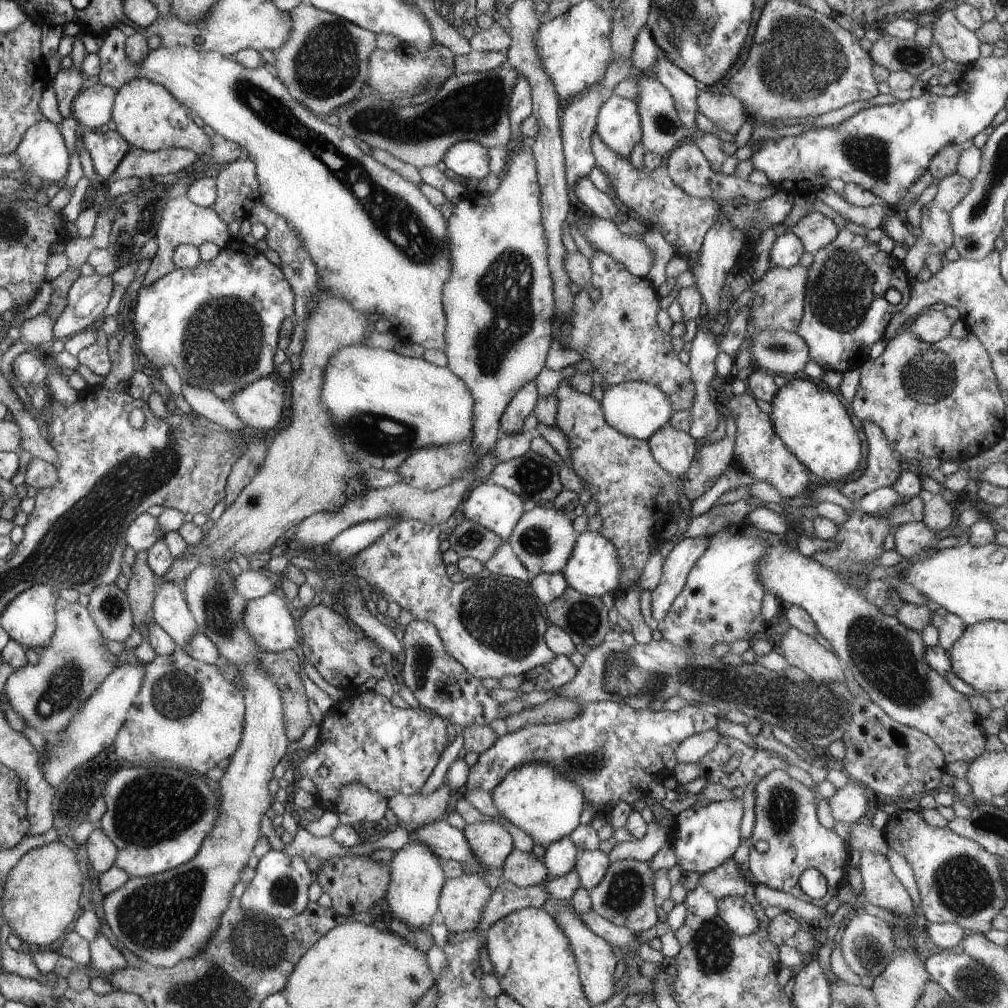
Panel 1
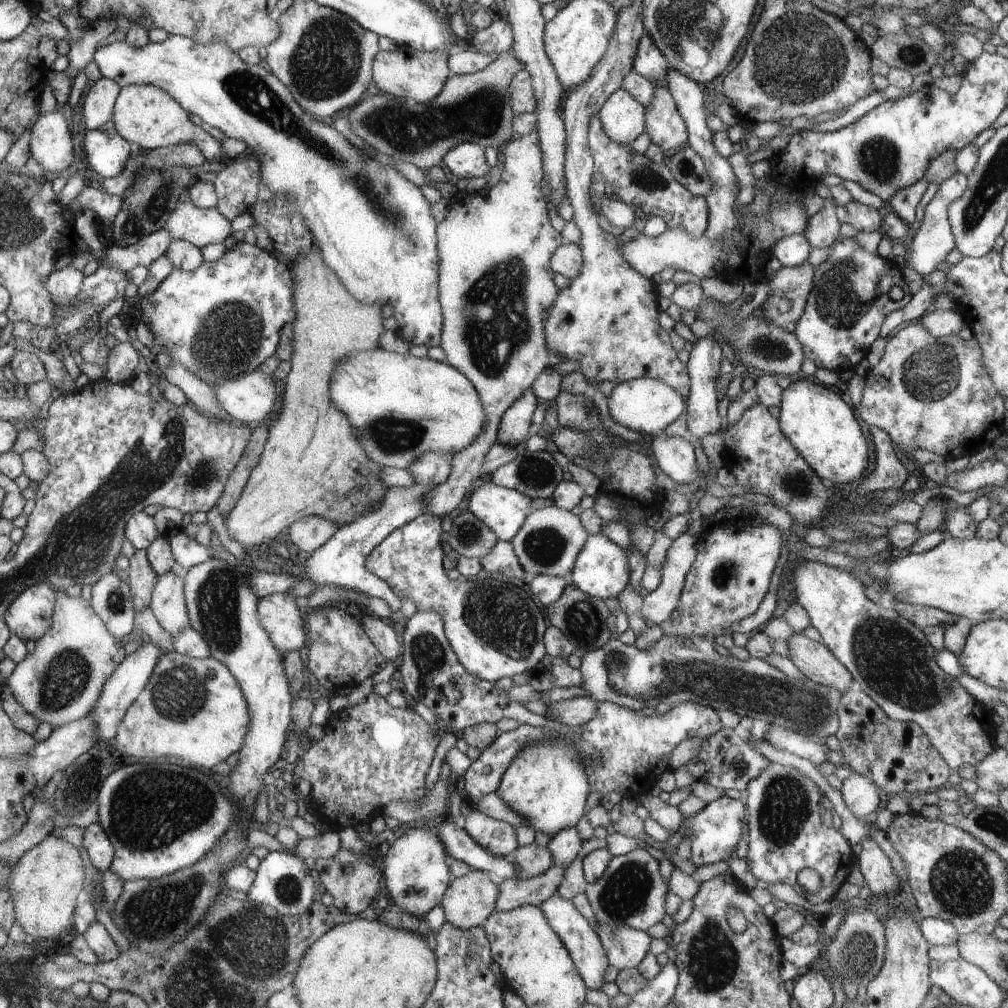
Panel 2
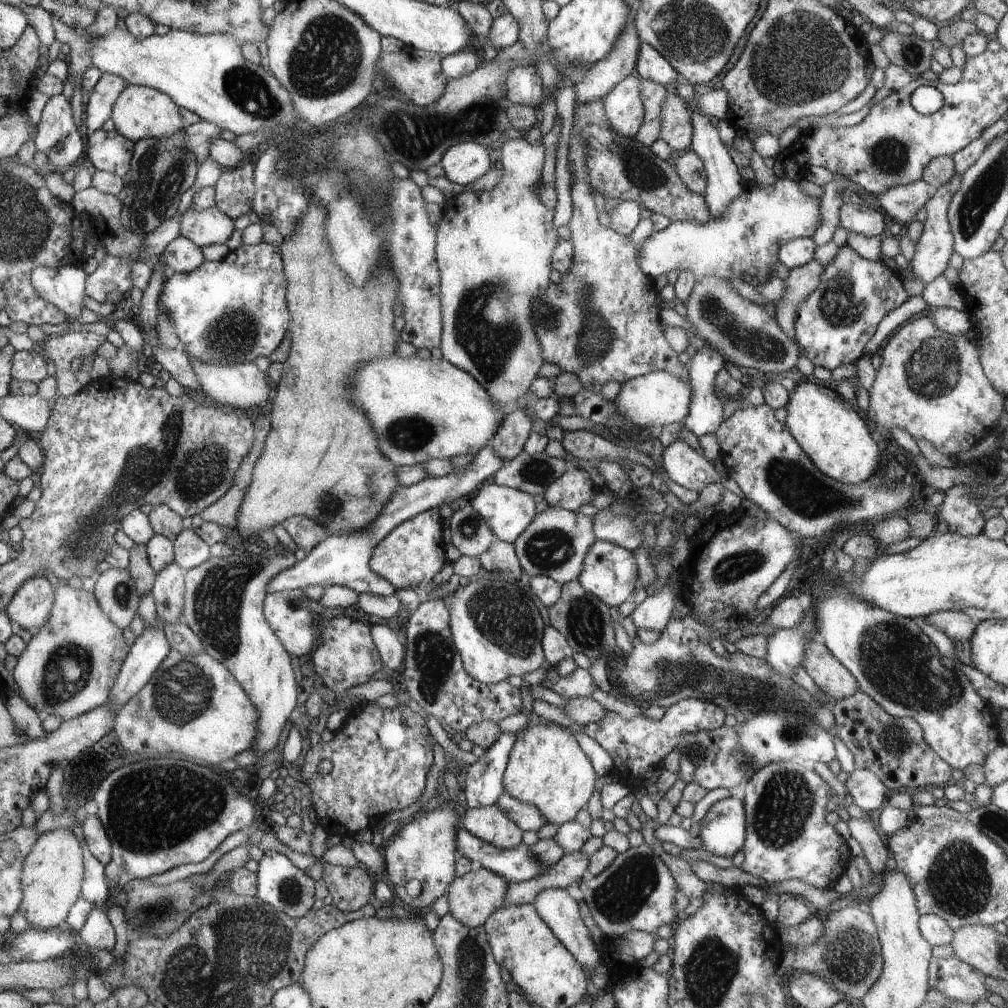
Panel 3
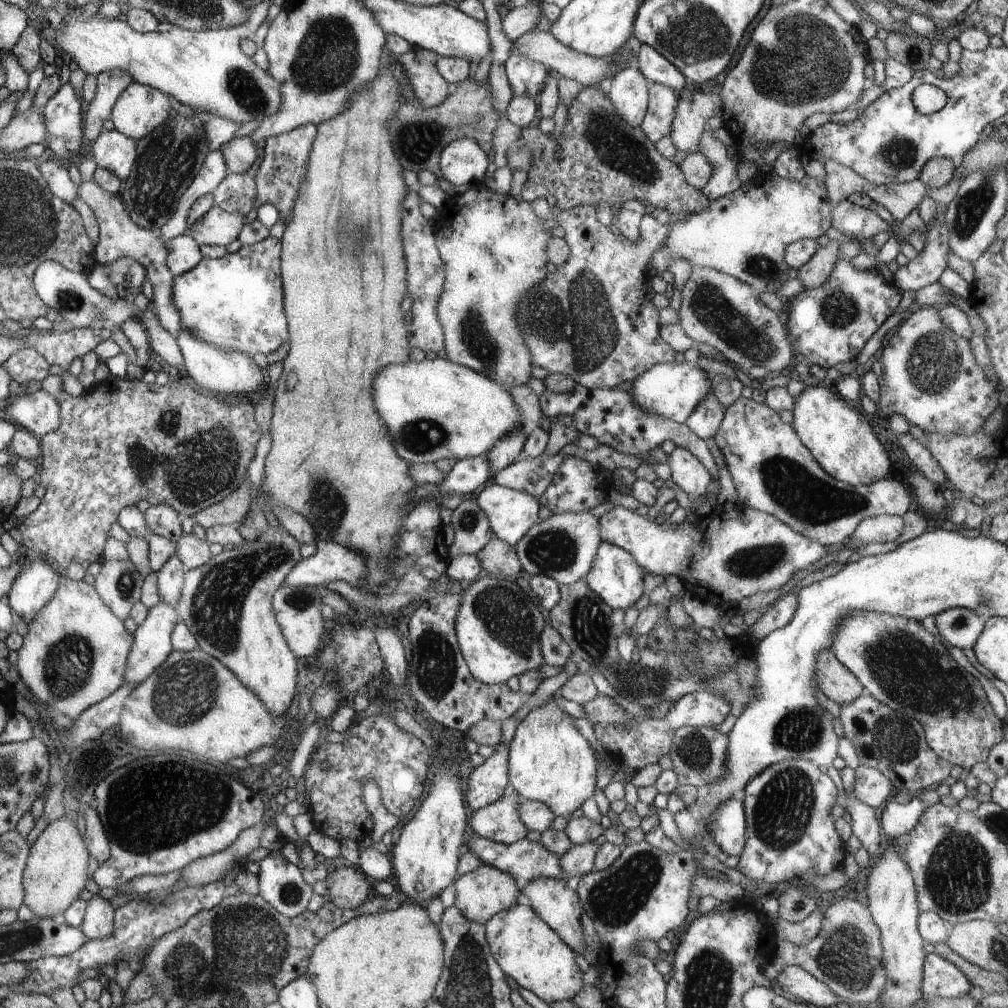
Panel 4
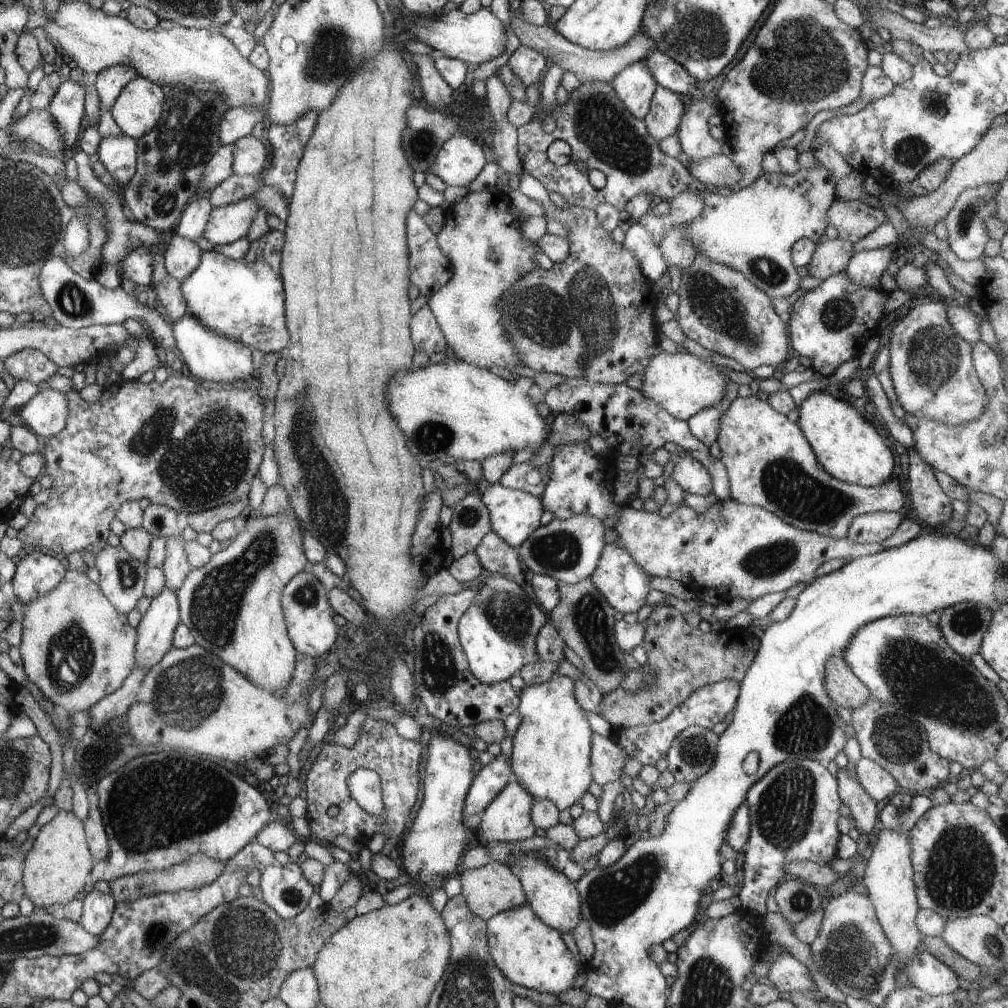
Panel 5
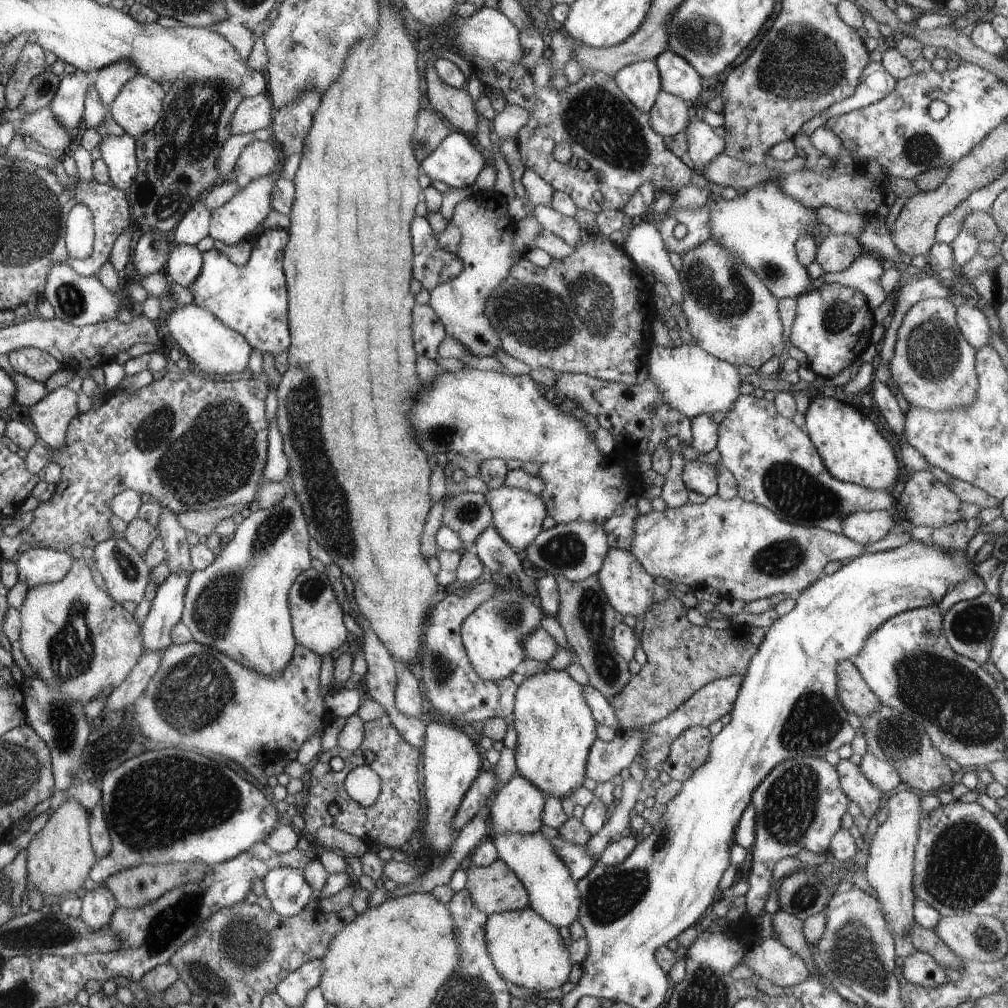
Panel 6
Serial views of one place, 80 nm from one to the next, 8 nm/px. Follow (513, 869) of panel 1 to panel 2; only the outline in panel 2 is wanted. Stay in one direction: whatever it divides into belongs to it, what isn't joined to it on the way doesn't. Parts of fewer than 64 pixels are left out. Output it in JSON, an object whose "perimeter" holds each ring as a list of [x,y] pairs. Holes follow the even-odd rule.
{"perimeter":[[[535,844],[518,847],[508,858],[517,868],[518,879],[531,879],[543,875],[554,864],[551,852]]]}

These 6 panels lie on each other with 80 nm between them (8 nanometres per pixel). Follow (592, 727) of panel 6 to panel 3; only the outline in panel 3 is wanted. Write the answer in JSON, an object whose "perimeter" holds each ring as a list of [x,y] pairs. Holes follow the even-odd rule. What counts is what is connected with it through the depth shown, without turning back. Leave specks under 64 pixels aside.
{"perimeter":[[[528,722],[526,728],[522,726],[517,734],[516,745],[513,746],[513,752],[509,756],[508,768],[503,774],[503,785],[505,792],[513,799],[538,808],[545,824],[554,824],[560,828],[564,823],[574,821],[576,814],[586,808],[598,778],[588,756],[570,732],[566,732],[562,726],[559,728],[558,724],[552,722],[546,727]]]}

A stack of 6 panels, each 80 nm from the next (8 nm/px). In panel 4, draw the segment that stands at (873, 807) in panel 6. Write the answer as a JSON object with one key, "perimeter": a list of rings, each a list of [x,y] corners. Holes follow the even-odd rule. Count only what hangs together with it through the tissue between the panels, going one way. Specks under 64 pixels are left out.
{"perimeter":[[[855,796],[847,797],[846,810],[850,813],[852,834],[860,840],[869,856],[876,858],[882,852],[882,834],[875,808],[861,803]]]}

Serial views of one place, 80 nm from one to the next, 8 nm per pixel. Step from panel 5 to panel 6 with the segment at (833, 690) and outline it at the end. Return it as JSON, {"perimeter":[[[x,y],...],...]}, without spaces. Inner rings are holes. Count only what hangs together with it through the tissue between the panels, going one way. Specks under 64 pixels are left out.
{"perimeter":[[[844,660],[838,664],[838,700],[848,713],[860,718],[872,716],[880,706],[880,698],[870,690],[866,678],[862,678],[860,670],[854,666],[852,660]]]}

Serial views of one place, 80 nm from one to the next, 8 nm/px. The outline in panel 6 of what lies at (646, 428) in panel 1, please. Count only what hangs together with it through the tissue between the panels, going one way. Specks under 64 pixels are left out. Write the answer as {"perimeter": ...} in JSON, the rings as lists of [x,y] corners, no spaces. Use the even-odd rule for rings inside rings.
{"perimeter":[[[679,343],[678,346],[667,349],[652,344],[647,358],[649,378],[654,381],[665,401],[674,410],[688,418],[702,414],[714,415],[728,412],[734,402],[742,396],[742,375],[734,364],[719,360],[708,354],[698,344]]]}

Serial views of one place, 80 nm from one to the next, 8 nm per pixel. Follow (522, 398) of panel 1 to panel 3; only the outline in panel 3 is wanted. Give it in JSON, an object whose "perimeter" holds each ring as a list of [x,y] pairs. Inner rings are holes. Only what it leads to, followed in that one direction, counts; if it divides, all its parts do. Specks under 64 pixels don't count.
{"perimeter":[[[514,406],[511,413],[505,416],[504,424],[497,430],[490,445],[510,462],[524,450],[525,442],[532,433],[533,421],[524,408]]]}

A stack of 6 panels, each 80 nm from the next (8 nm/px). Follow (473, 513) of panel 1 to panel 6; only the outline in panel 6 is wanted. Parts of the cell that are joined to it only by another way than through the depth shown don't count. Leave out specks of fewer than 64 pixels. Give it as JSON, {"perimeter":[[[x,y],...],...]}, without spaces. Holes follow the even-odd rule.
{"perimeter":[[[506,484],[497,489],[490,489],[484,496],[491,508],[493,527],[498,531],[498,534],[516,550],[525,550],[542,530],[542,520],[548,515],[545,501],[530,491],[515,489]]]}

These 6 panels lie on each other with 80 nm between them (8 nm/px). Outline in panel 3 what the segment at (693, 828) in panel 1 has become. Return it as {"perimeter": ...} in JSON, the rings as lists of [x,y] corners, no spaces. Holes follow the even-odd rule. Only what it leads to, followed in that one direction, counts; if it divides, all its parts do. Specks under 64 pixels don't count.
{"perimeter":[[[734,797],[716,801],[698,828],[702,849],[714,856],[734,857],[745,843],[744,803]]]}

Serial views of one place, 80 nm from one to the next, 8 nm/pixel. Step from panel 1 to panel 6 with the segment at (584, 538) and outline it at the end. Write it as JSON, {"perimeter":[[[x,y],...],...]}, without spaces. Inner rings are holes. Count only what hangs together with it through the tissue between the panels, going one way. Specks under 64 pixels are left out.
{"perimeter":[[[610,549],[596,575],[598,575],[598,582],[608,597],[609,603],[622,616],[638,618],[650,608],[650,605],[654,604],[653,596],[660,591],[655,578],[643,569],[630,550]]]}

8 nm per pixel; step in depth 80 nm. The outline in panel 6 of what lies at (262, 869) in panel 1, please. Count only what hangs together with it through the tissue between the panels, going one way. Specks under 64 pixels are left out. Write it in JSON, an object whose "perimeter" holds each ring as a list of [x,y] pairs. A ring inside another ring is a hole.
{"perimeter":[[[274,868],[264,876],[262,882],[265,898],[273,911],[283,918],[301,913],[302,908],[310,902],[312,887],[298,868]]]}

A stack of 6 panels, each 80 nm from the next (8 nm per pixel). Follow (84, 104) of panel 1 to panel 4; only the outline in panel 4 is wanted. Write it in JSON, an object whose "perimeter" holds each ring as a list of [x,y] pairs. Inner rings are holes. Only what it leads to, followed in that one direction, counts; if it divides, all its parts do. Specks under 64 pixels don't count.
{"perimeter":[[[109,70],[97,74],[97,89],[95,97],[90,105],[86,106],[86,122],[85,122],[85,135],[90,140],[89,146],[100,136],[100,133],[104,130],[102,125],[105,120],[108,120],[112,116],[113,106],[116,104],[118,97],[128,88],[129,84],[133,81],[133,78],[124,71],[121,70]]]}

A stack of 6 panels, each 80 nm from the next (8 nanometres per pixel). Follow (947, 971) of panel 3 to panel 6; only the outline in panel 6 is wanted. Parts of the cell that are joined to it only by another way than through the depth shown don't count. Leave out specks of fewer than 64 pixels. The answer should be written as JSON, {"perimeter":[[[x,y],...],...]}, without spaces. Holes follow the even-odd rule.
{"perimeter":[[[920,950],[903,958],[902,973],[907,983],[925,988],[936,988],[949,982],[944,968],[930,954]]]}

